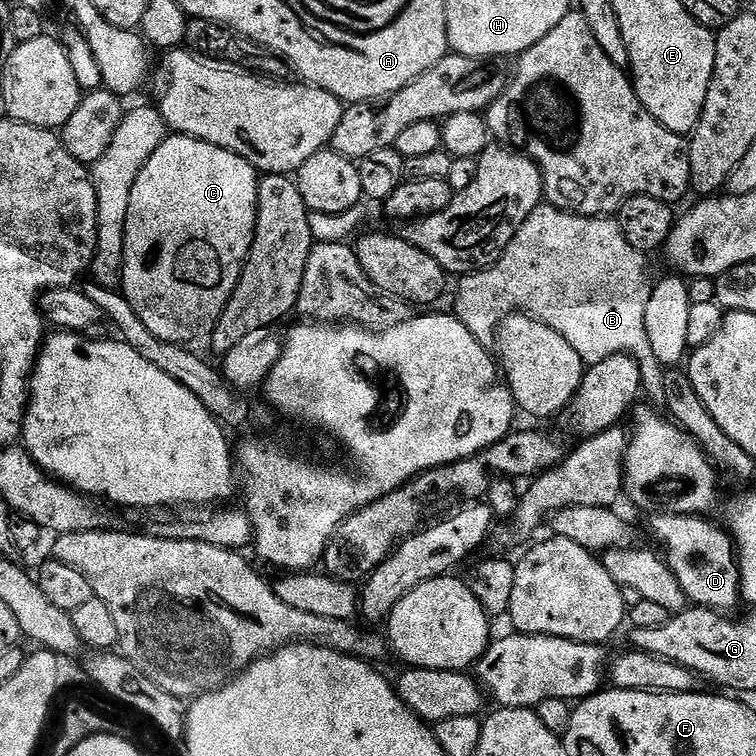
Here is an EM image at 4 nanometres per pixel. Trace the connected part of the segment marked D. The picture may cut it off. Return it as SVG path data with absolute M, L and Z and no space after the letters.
M661 515L656 528L664 532L664 546L668 550L666 563L678 578L682 590L693 605L727 613L741 603L740 566L735 543L727 531L711 528L707 519L690 516Z

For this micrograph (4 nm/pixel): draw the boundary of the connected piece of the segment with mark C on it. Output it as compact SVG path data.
M169 134L130 190L122 291L150 334L187 345L216 325L256 233L260 180L246 158L193 136Z

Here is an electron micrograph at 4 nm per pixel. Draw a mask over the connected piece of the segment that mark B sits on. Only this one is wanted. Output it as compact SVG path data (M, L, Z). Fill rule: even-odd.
M544 202L539 208L533 210L526 222L514 234L514 238L508 247L500 253L498 259L475 271L461 275L460 289L456 292L456 308L454 315L462 322L462 326L466 326L466 330L470 330L470 334L474 334L474 338L478 338L478 342L482 342L488 346L497 339L500 331L500 325L512 313L521 311L529 316L536 317L546 326L550 326L550 330L558 330L558 334L562 334L562 338L566 338L566 342L570 342L570 346L574 346L574 350L578 350L578 354L584 360L585 365L591 366L602 362L611 356L633 356L640 364L642 370L642 380L644 382L643 391L648 392L656 398L663 397L664 394L664 374L665 367L658 362L658 358L654 358L654 350L650 350L650 338L646 334L646 302L650 302L650 294L652 293L652 284L648 280L648 264L645 253L639 252L634 246L630 246L630 242L626 242L626 234L622 234L619 223L615 219L604 220L603 215L598 216L581 216L575 210L565 210L556 208L555 205Z

